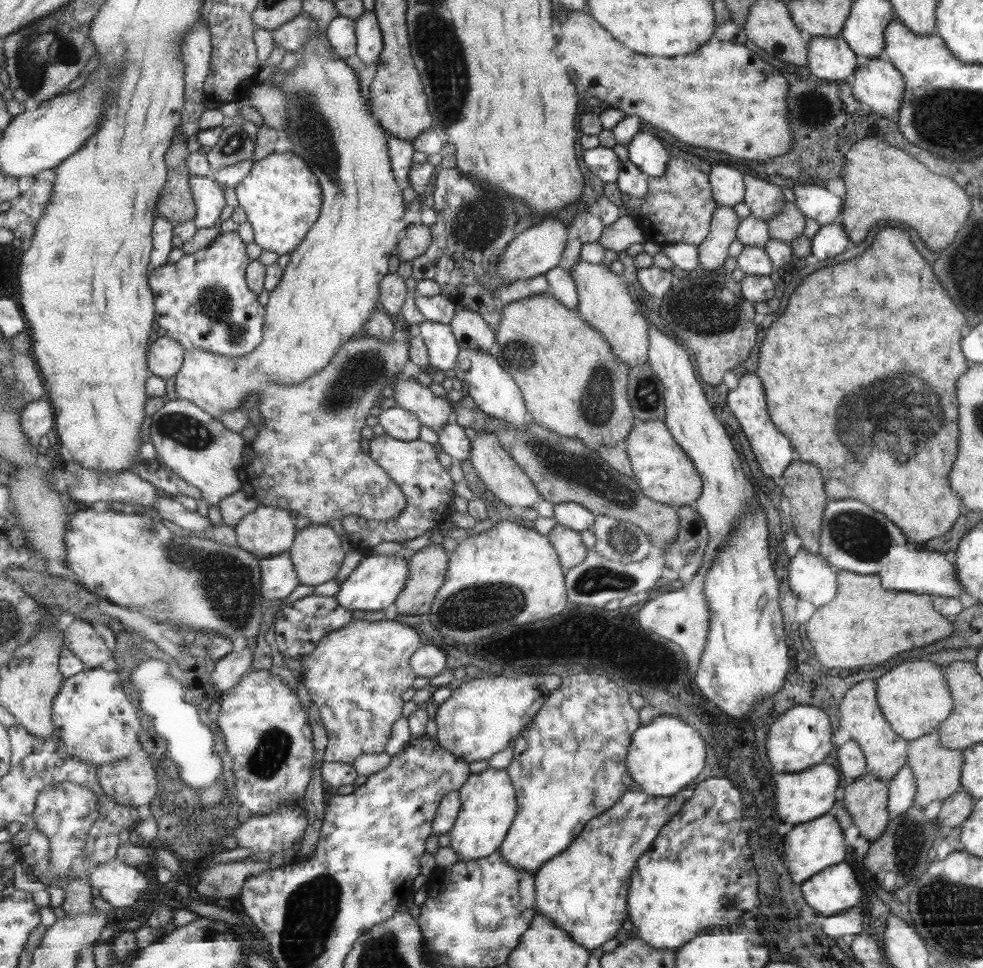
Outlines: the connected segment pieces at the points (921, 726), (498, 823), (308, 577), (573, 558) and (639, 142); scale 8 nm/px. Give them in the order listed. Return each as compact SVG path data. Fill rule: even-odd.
M925 660L903 662L897 668L885 672L879 682L876 680L876 696L890 727L907 742L936 730L954 708L941 666Z
M487 766L482 772L471 773L466 783L459 788L458 794L461 811L454 827L447 833L449 847L459 860L477 860L490 856L501 847L517 816L517 797L508 772L506 769Z
M308 525L299 529L289 551L298 584L304 586L315 587L333 581L343 562L339 538L327 525Z
M555 523L546 536L554 545L563 568L577 566L585 558L588 550L582 543L580 533Z
M637 131L627 143L627 156L645 176L661 176L666 171L667 154L659 140L647 132Z

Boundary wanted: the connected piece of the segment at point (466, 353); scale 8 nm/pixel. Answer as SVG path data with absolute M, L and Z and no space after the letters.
M459 349L450 374L452 378L461 381L464 394L469 395L486 415L500 418L515 428L527 423L528 415L521 389L514 384L510 374L503 370L496 355L490 355L481 349Z

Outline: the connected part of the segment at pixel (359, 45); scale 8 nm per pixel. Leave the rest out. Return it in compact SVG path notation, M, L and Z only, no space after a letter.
M363 10L354 20L357 58L370 69L376 64L381 52L382 36L373 11Z

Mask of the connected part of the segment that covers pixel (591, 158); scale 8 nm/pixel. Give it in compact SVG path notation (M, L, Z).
M597 145L581 151L581 161L603 183L614 182L620 167L620 160L611 148Z

